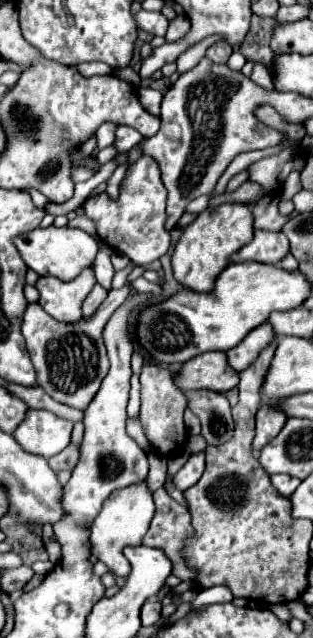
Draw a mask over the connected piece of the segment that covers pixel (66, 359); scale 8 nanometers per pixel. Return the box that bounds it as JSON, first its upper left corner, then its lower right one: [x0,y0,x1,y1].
[21,283,131,407]

